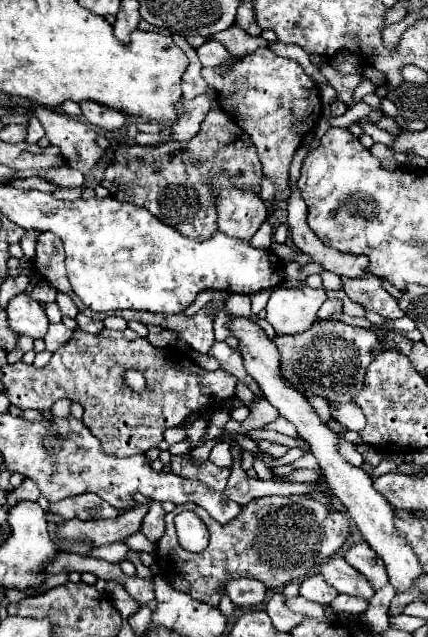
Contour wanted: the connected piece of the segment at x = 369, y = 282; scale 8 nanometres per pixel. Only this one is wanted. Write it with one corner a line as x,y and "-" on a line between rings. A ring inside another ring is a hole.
366,274
364,278
342,278
344,292
366,310
374,310
384,318
402,318
404,312
398,308
396,298
390,296
378,276

